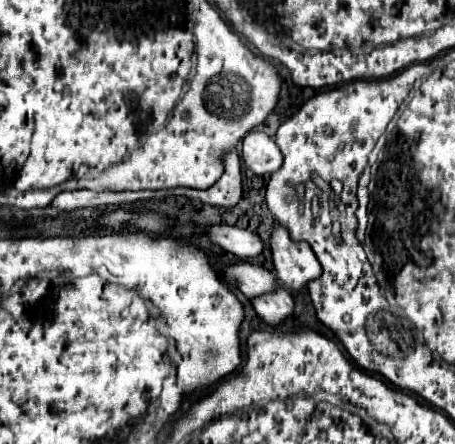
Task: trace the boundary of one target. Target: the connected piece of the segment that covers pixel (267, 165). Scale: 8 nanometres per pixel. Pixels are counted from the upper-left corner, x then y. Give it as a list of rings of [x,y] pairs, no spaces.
[[[248,132],[242,140],[242,160],[256,176],[264,176],[282,166],[282,152],[268,134]]]

